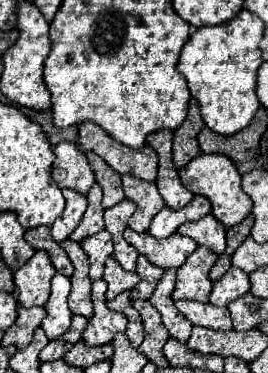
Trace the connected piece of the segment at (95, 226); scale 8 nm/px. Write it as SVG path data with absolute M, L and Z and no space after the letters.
M93 184L91 190L87 192L87 200L89 200L89 206L87 206L87 212L83 214L79 226L73 230L71 234L71 240L79 242L87 236L93 236L97 232L101 232L105 226L103 226L103 206L101 206L101 186L99 184Z

